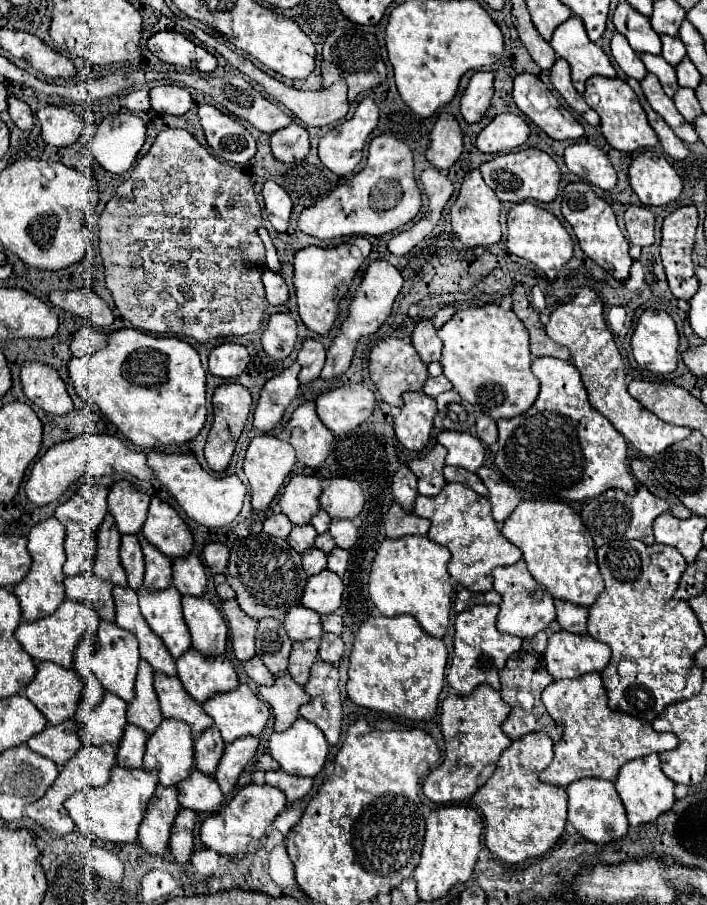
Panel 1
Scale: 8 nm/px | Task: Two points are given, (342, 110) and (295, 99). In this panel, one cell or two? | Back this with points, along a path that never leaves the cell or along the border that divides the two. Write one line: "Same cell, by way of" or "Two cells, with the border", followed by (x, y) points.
Same cell, by way of (319, 102)

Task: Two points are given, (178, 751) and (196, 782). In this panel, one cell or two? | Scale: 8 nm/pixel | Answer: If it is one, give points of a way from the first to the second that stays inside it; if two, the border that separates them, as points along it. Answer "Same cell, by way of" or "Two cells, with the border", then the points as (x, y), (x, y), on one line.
Two cells, with the border (177, 786), (181, 781), (184, 781), (186, 778), (188, 778), (188, 776), (191, 774), (191, 769), (195, 767)

